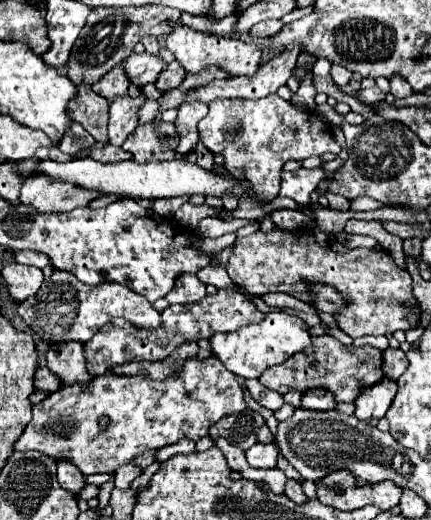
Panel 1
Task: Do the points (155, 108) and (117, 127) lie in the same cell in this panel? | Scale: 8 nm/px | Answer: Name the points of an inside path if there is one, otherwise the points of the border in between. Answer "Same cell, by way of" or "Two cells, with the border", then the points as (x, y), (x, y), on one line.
Two cells, with the border (139, 125), (136, 112), (144, 105), (144, 102), (147, 100)

